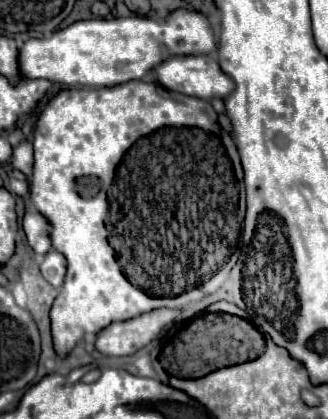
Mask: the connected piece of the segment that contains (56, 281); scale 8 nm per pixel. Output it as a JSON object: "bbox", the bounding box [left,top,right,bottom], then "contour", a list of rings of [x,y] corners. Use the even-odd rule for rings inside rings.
{"bbox":[41,251,67,287],"contour":[[[49,251],[43,261],[41,261],[41,275],[53,285],[53,287],[61,287],[63,285],[63,279],[65,279],[65,267],[67,267],[67,261],[65,257],[59,253],[59,251]]]}

